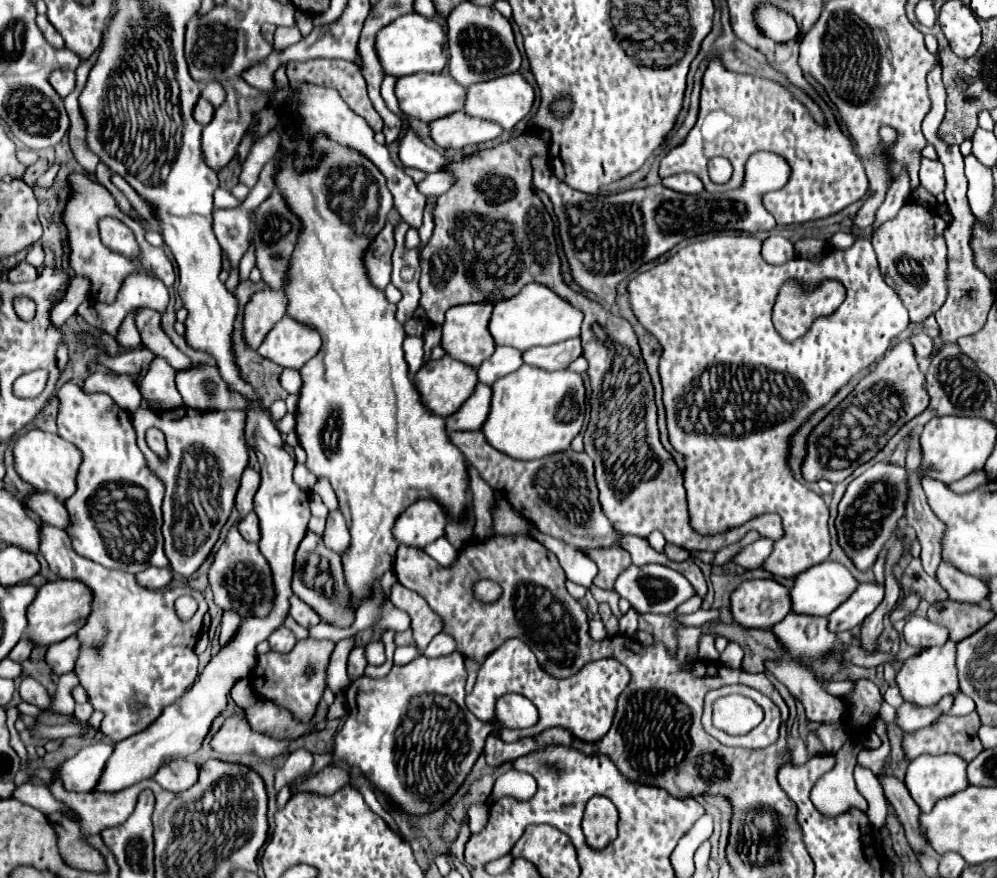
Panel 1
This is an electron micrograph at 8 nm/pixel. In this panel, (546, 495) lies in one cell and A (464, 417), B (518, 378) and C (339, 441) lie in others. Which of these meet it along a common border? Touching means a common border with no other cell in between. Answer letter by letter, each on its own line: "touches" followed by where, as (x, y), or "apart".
A: touches (464, 430)
B: touches (512, 456)
C: touches (457, 447)

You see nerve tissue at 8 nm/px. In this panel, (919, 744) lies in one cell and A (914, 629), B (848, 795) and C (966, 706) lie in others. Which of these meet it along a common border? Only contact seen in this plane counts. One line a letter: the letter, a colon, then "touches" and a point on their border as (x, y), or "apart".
A: apart
B: apart
C: touches (960, 715)

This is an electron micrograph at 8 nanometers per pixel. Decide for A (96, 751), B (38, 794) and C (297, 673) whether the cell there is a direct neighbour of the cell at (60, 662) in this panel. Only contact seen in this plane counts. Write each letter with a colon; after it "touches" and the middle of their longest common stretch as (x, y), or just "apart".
A: apart
B: apart
C: apart

